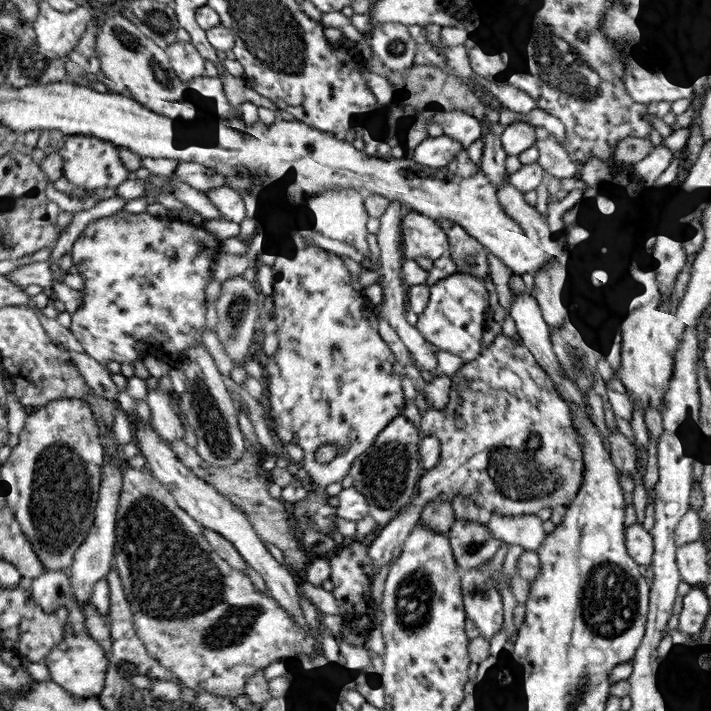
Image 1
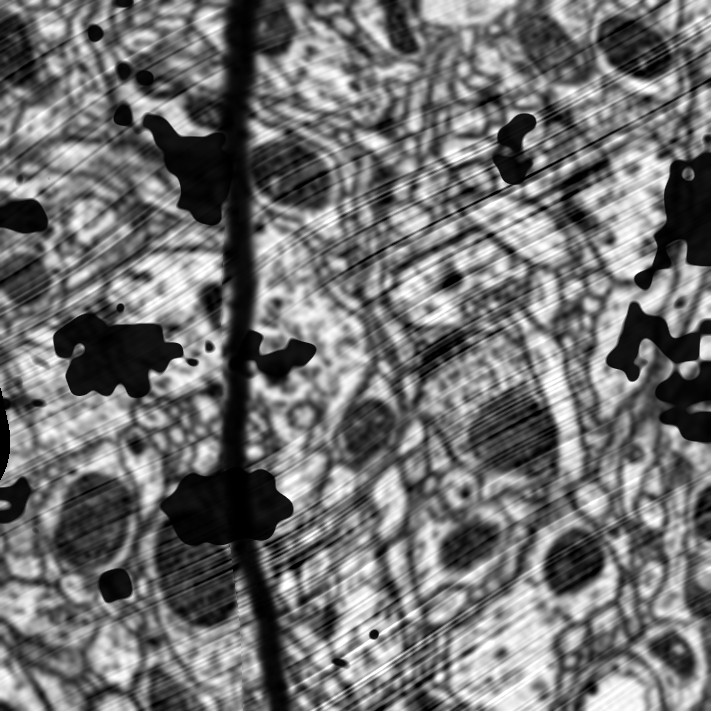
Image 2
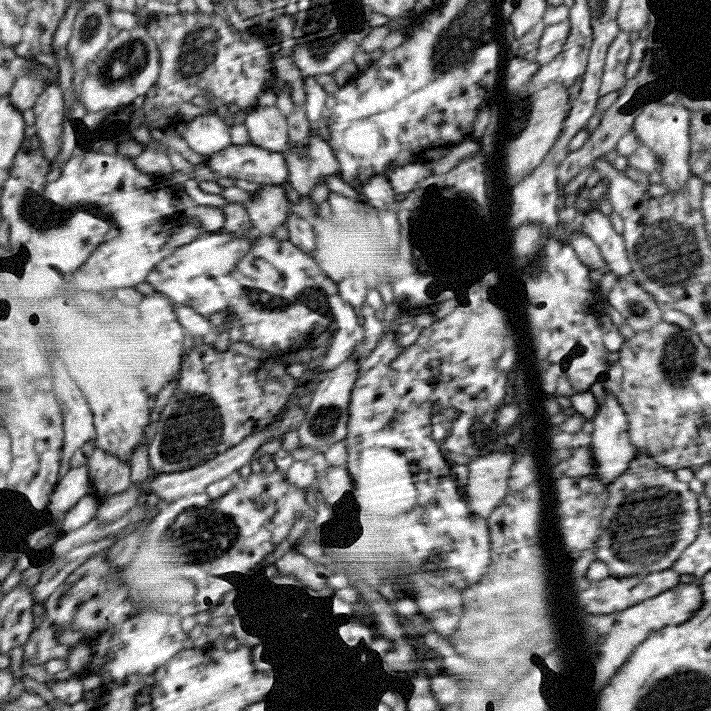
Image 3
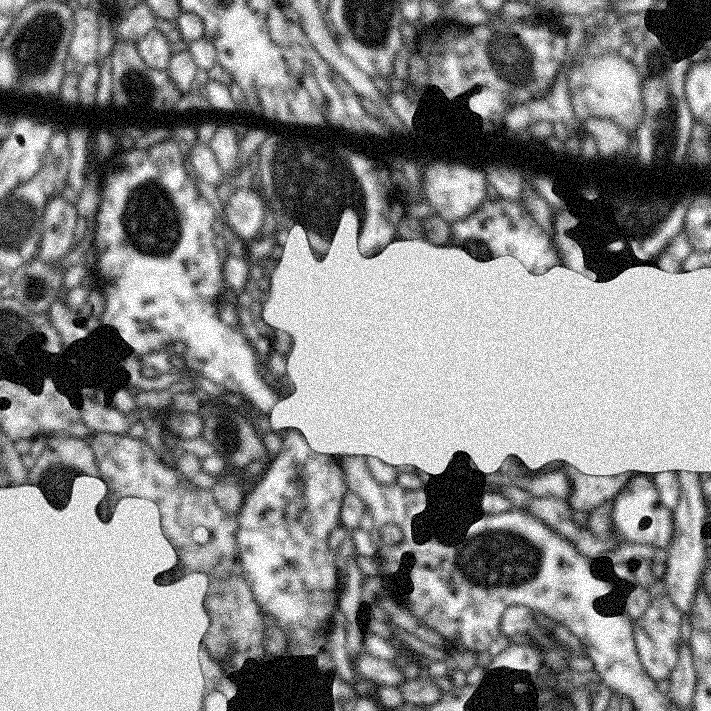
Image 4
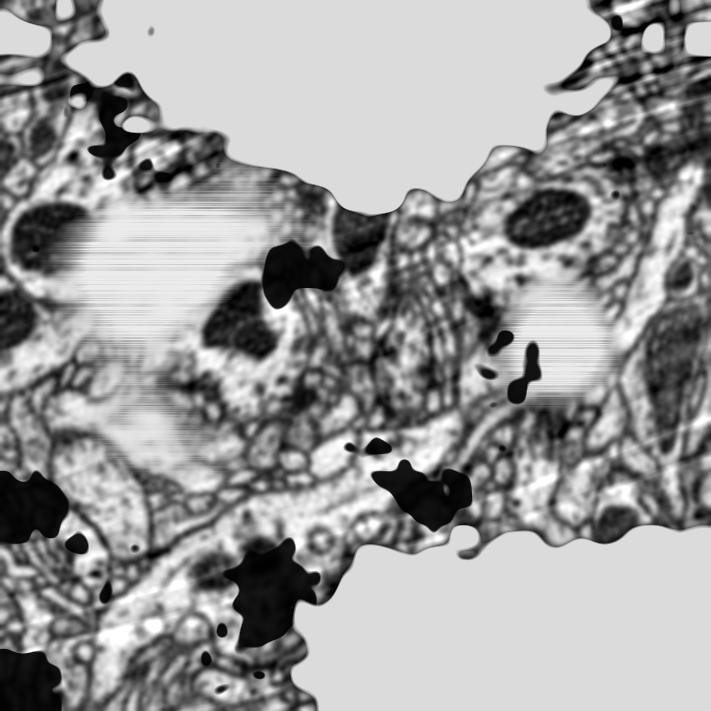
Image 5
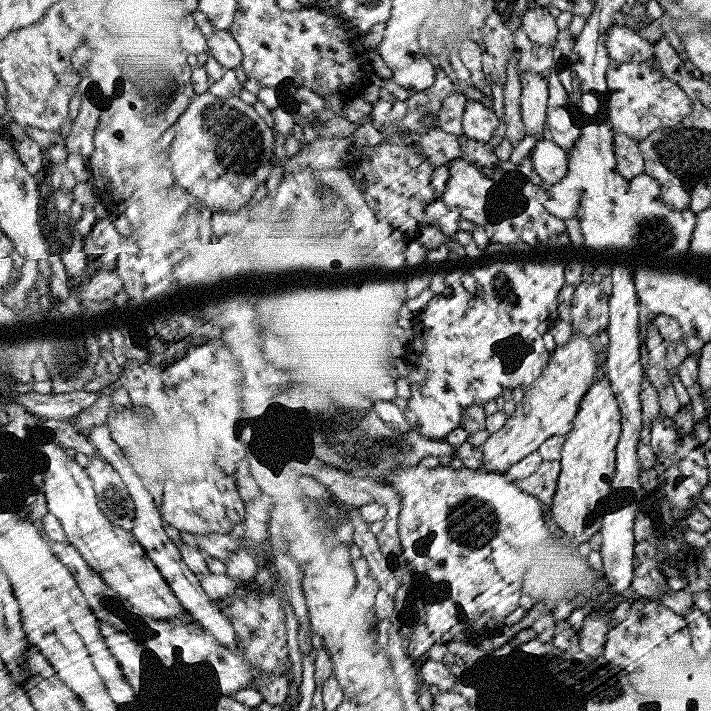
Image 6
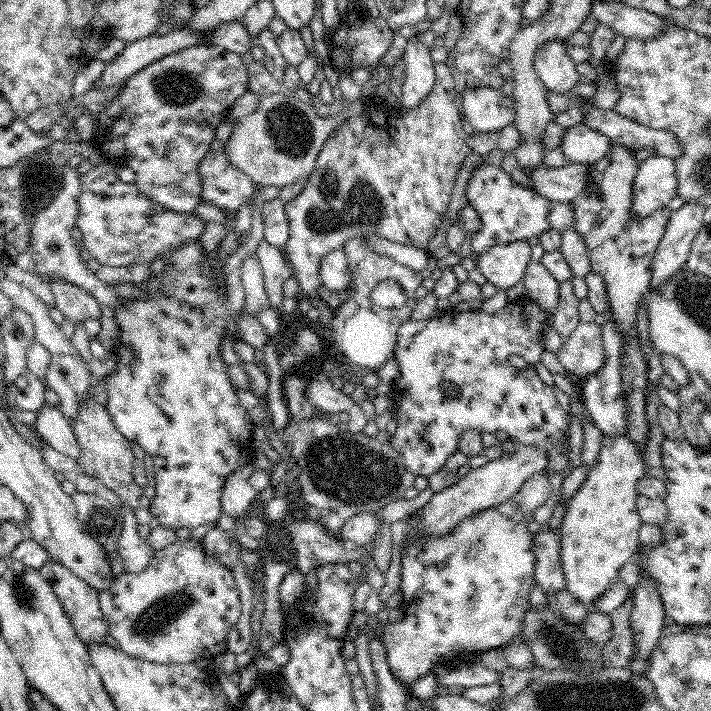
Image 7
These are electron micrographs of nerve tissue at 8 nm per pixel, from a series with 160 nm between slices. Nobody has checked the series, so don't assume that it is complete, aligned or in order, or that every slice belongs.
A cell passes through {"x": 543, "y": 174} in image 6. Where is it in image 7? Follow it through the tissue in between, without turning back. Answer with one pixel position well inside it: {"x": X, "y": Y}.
{"x": 582, "y": 146}

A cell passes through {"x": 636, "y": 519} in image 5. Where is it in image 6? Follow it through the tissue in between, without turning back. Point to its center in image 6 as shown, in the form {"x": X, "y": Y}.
{"x": 117, "y": 502}

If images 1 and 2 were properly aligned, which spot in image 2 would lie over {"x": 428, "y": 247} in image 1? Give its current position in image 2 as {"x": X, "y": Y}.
{"x": 397, "y": 228}

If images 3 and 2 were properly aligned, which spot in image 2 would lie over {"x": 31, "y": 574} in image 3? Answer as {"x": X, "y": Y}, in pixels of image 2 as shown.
{"x": 642, "y": 563}

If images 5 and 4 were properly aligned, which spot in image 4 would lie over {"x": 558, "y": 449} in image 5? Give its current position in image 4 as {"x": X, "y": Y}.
{"x": 140, "y": 421}

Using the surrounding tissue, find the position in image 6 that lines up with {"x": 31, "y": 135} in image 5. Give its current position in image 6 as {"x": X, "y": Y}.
{"x": 643, "y": 132}

